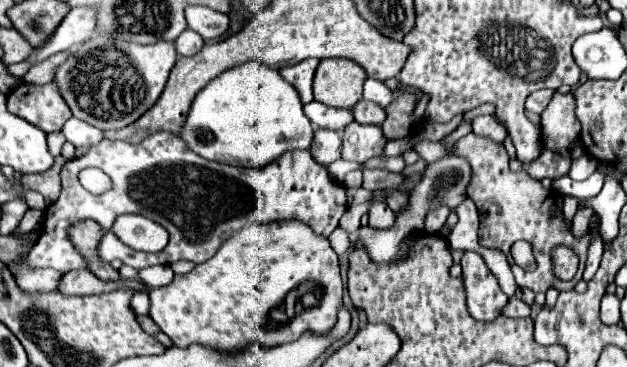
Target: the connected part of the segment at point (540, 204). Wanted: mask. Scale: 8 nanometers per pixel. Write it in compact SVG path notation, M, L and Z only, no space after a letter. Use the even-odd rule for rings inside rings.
M468 134L454 142L454 154L466 158L470 164L470 184L466 188L466 196L474 200L478 212L480 212L480 230L478 230L478 242L484 248L500 248L514 272L516 284L532 288L534 292L544 292L548 286L556 286L558 290L574 290L576 282L582 278L586 265L588 244L592 239L592 232L582 237L582 240L576 240L570 230L566 230L562 222L562 214L550 216L550 208L554 204L554 192L546 190L540 180L530 178L524 172L512 172L508 168L508 154L502 144L492 142L482 136ZM518 240L526 240L532 246L532 254L536 258L538 268L534 272L528 272L520 268L514 258L512 258L512 244ZM558 246L570 248L578 256L579 266L576 276L572 280L560 280L554 276L554 266L552 266L552 250Z

